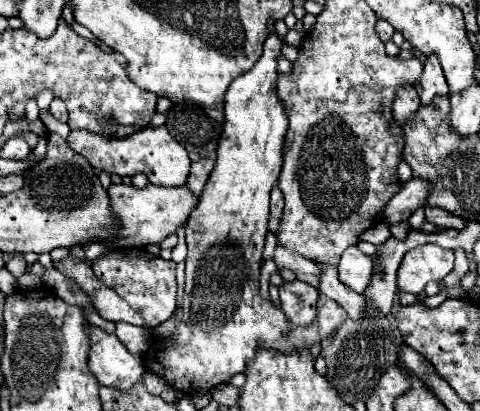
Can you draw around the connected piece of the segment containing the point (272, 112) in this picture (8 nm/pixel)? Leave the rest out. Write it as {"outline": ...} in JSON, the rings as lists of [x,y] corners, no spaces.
{"outline":[[[272,34],[264,42],[264,54],[254,64],[252,70],[238,76],[228,92],[224,102],[226,122],[218,142],[218,156],[214,170],[210,172],[208,184],[204,186],[196,208],[190,212],[186,222],[186,290],[182,304],[176,308],[176,330],[166,336],[154,340],[152,348],[144,356],[144,366],[150,374],[156,374],[169,386],[185,393],[197,390],[211,391],[218,384],[226,384],[234,374],[244,372],[246,362],[254,358],[258,346],[274,348],[282,352],[292,352],[294,348],[312,346],[322,342],[328,334],[332,334],[344,320],[346,311],[334,300],[320,294],[318,298],[318,320],[308,328],[294,326],[286,320],[282,310],[278,310],[272,302],[262,300],[260,288],[260,262],[264,250],[264,238],[268,234],[268,206],[270,206],[270,190],[278,182],[282,168],[282,146],[288,130],[286,110],[276,94],[276,56],[280,54],[282,40]]]}

